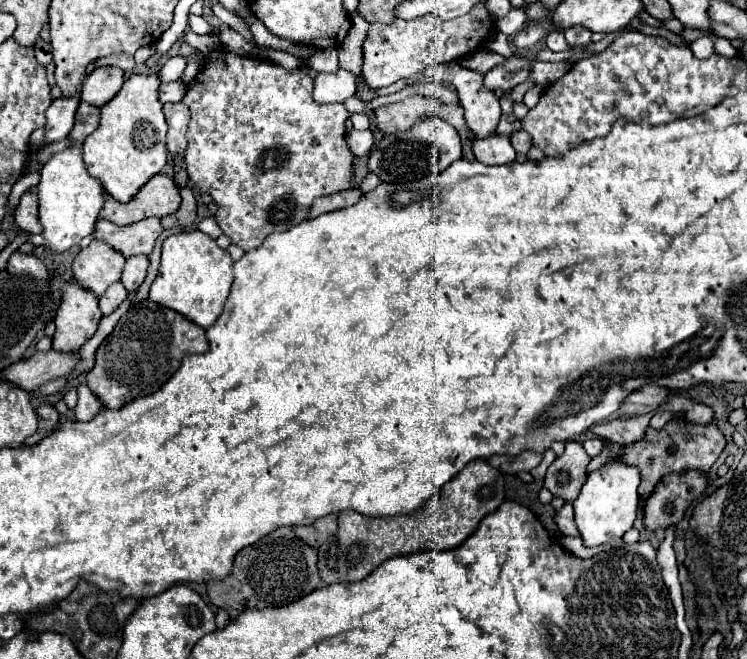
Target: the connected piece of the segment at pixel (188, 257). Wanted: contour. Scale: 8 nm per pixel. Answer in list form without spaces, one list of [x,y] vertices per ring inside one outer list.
[[[200,230],[180,232],[164,240],[160,270],[150,286],[148,298],[180,312],[182,316],[196,322],[198,326],[208,328],[220,318],[224,310],[224,302],[230,294],[232,280],[234,280],[232,260],[226,250],[216,246],[214,238],[202,234]]]

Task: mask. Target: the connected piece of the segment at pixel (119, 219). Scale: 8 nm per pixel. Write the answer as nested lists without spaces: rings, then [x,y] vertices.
[[[166,174],[152,176],[132,198],[132,202],[118,202],[104,192],[104,208],[100,210],[100,220],[114,224],[134,224],[148,216],[168,216],[180,206],[180,192],[174,180]]]

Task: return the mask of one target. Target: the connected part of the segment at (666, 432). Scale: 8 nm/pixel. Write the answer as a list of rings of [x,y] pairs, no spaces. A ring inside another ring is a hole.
[[[668,422],[662,430],[648,428],[646,436],[630,446],[624,448],[624,454],[618,458],[622,462],[628,462],[640,470],[642,482],[640,482],[640,498],[646,500],[656,484],[666,476],[668,472],[686,472],[686,470],[704,470],[708,472],[712,464],[718,460],[726,446],[724,434],[718,430],[716,424],[698,426],[692,424],[690,428],[684,426],[684,422]]]

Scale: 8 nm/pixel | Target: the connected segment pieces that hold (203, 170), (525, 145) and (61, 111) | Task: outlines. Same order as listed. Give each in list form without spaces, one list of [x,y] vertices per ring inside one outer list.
[[[222,46],[212,50],[206,58],[206,64],[204,68],[200,70],[200,74],[192,80],[190,86],[186,86],[186,94],[182,98],[182,102],[190,108],[192,112],[192,118],[190,118],[190,124],[188,124],[188,150],[186,150],[186,172],[190,176],[190,182],[192,182],[192,188],[198,192],[198,194],[210,194],[212,200],[216,202],[218,210],[220,210],[220,216],[216,216],[216,222],[222,230],[222,234],[226,234],[232,244],[240,246],[244,252],[260,246],[270,234],[274,232],[286,232],[290,230],[292,226],[304,222],[310,214],[310,208],[312,208],[312,202],[320,196],[330,196],[334,192],[340,192],[340,190],[346,190],[352,186],[352,162],[354,162],[354,154],[350,152],[348,144],[346,144],[346,120],[350,118],[350,112],[346,110],[344,104],[316,104],[316,100],[312,98],[312,92],[314,92],[314,80],[306,74],[306,70],[302,68],[296,68],[296,70],[286,70],[282,68],[280,64],[274,64],[274,62],[268,62],[268,60],[262,60],[258,56],[240,56],[236,52],[230,52]]]
[[[520,130],[520,132],[512,134],[510,142],[512,142],[512,146],[514,146],[516,154],[528,154],[528,150],[532,148],[532,138],[530,138],[530,136],[528,136],[528,132],[524,132],[524,130]]]
[[[58,98],[52,100],[50,108],[46,110],[46,144],[54,144],[64,140],[72,126],[74,126],[74,114],[78,108],[78,98]]]

